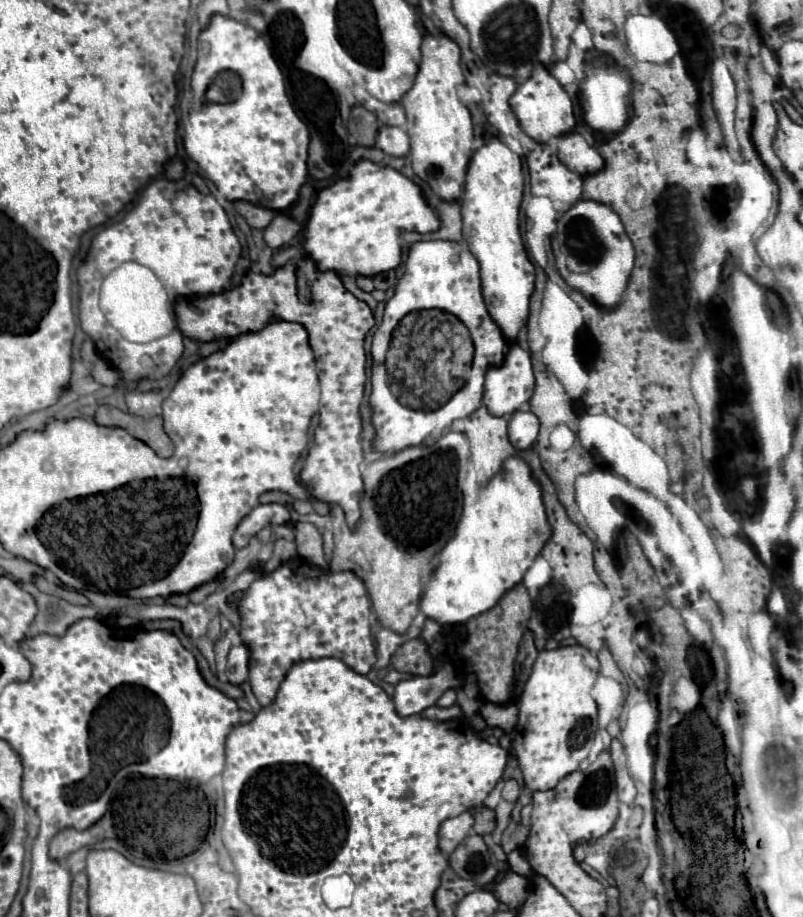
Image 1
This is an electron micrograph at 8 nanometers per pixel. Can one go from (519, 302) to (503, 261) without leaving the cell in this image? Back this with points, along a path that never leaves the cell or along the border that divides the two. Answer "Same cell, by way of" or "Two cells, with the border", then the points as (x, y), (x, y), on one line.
Same cell, by way of (505, 282)

